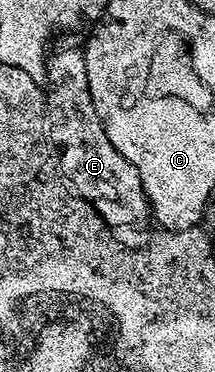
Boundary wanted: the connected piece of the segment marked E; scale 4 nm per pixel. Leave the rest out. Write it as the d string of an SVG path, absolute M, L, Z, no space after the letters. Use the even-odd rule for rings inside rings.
M77 46L60 47L55 51L56 48L47 56L44 65L44 125L59 174L75 194L103 217L109 228L149 222L150 204L142 189L142 177L138 177L138 169L134 169L134 165L110 145L102 121L95 112L90 85L86 81L83 50Z

